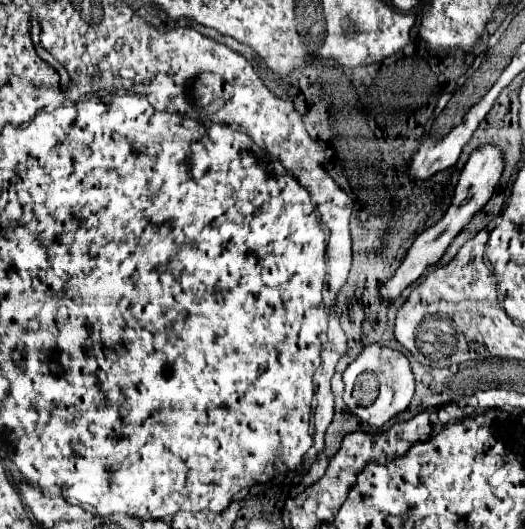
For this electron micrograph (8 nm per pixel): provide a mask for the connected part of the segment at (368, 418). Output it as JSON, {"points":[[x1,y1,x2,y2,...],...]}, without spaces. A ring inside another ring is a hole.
{"points":[[371,344,363,348,357,360,353,360,343,372,343,384,345,384,343,400,347,408,361,422,373,428,383,428,383,424,387,424,391,418,405,412,415,390,415,378,407,358,401,352,381,344]]}

